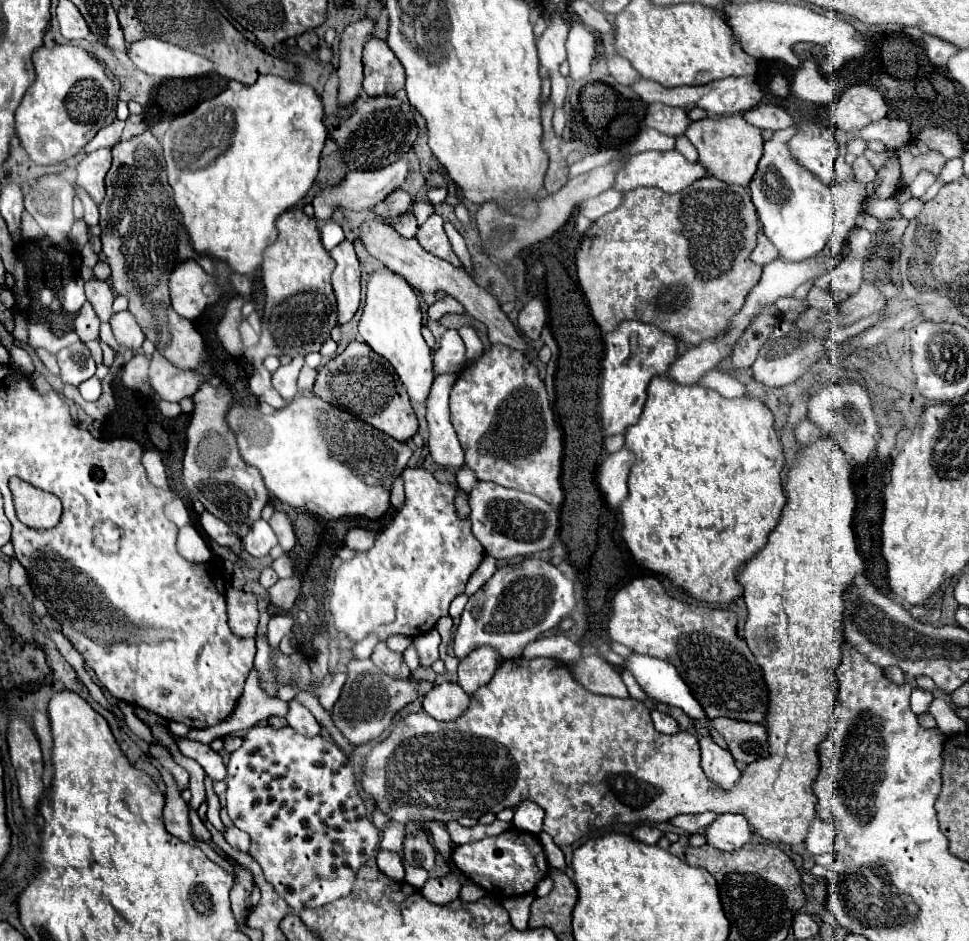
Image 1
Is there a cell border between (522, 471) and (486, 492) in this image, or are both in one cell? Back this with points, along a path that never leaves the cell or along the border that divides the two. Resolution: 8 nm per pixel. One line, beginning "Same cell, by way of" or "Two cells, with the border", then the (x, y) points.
Two cells, with the border (480, 482), (493, 482), (501, 485), (501, 487), (532, 493), (560, 510)

